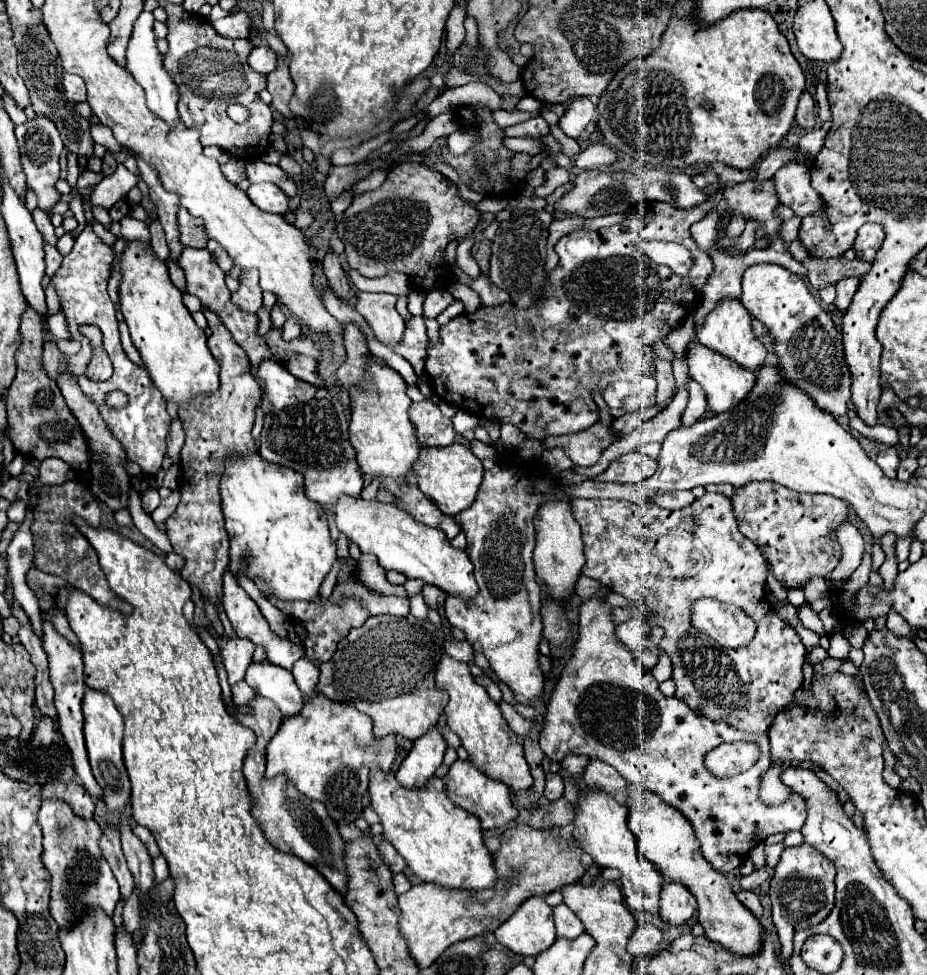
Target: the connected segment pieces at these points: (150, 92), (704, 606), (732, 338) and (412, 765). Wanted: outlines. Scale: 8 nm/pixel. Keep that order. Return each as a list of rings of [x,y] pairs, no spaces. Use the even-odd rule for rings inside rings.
[[[142,11],[140,17],[136,19],[134,31],[132,31],[132,37],[130,37],[130,43],[128,43],[128,53],[126,53],[128,71],[142,85],[150,111],[154,115],[158,115],[162,121],[166,121],[170,127],[174,127],[174,125],[180,123],[180,117],[178,117],[178,111],[176,111],[178,89],[176,89],[172,77],[162,67],[162,55],[160,55],[156,46],[156,37],[154,37],[154,31],[152,31],[152,23],[154,23],[154,15],[148,13],[148,11]]]
[[[702,599],[692,605],[692,623],[724,647],[742,647],[756,633],[756,623],[742,609],[714,599]]]
[[[722,299],[718,303],[718,307],[706,317],[704,325],[696,331],[696,337],[702,345],[706,345],[706,347],[714,349],[716,353],[732,359],[740,367],[750,369],[752,373],[756,373],[764,365],[766,347],[756,339],[750,321],[752,321],[750,313],[744,309],[744,305],[738,299]]]
[[[432,727],[426,735],[416,739],[412,751],[400,765],[396,779],[406,789],[420,789],[424,787],[442,765],[446,751],[446,743],[438,733],[438,727]]]

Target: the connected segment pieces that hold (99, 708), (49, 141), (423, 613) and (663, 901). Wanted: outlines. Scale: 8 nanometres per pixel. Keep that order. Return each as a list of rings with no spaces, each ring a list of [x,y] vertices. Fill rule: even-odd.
[[[86,689],[82,711],[84,711],[84,739],[86,739],[92,773],[102,787],[102,799],[108,811],[120,813],[130,803],[130,779],[122,761],[122,733],[124,733],[122,715],[118,713],[110,697],[92,689]]]
[[[36,115],[34,119],[28,119],[26,123],[16,127],[16,139],[20,145],[20,157],[22,157],[22,167],[24,167],[28,185],[38,195],[38,207],[42,211],[50,211],[60,201],[60,193],[54,187],[54,183],[60,177],[60,163],[58,161],[60,161],[60,153],[64,149],[58,127],[48,117]]]
[[[421,593],[415,595],[411,599],[411,615],[416,619],[426,619],[428,614],[428,605],[425,603]]]
[[[680,881],[666,883],[660,893],[660,917],[670,925],[680,925],[692,917],[698,903]]]

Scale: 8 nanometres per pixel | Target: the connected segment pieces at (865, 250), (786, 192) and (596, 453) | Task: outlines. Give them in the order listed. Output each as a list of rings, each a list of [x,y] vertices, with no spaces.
[[[876,223],[862,225],[858,229],[858,237],[854,241],[856,257],[866,263],[872,263],[876,251],[882,247],[882,243],[884,243],[884,231],[880,225],[876,225]]]
[[[786,163],[774,175],[776,197],[782,205],[790,207],[794,215],[806,217],[826,217],[826,205],[822,205],[822,197],[814,193],[810,185],[810,173],[806,165],[800,163]]]
[[[572,433],[562,437],[546,437],[546,447],[564,447],[574,465],[592,467],[600,461],[602,451],[610,445],[610,433]]]

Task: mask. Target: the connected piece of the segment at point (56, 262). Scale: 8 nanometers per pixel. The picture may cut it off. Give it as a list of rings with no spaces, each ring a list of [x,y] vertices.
[[[44,242],[44,252],[46,265],[45,274],[51,278],[60,268],[63,256],[56,249],[56,246],[52,246],[47,242]]]

